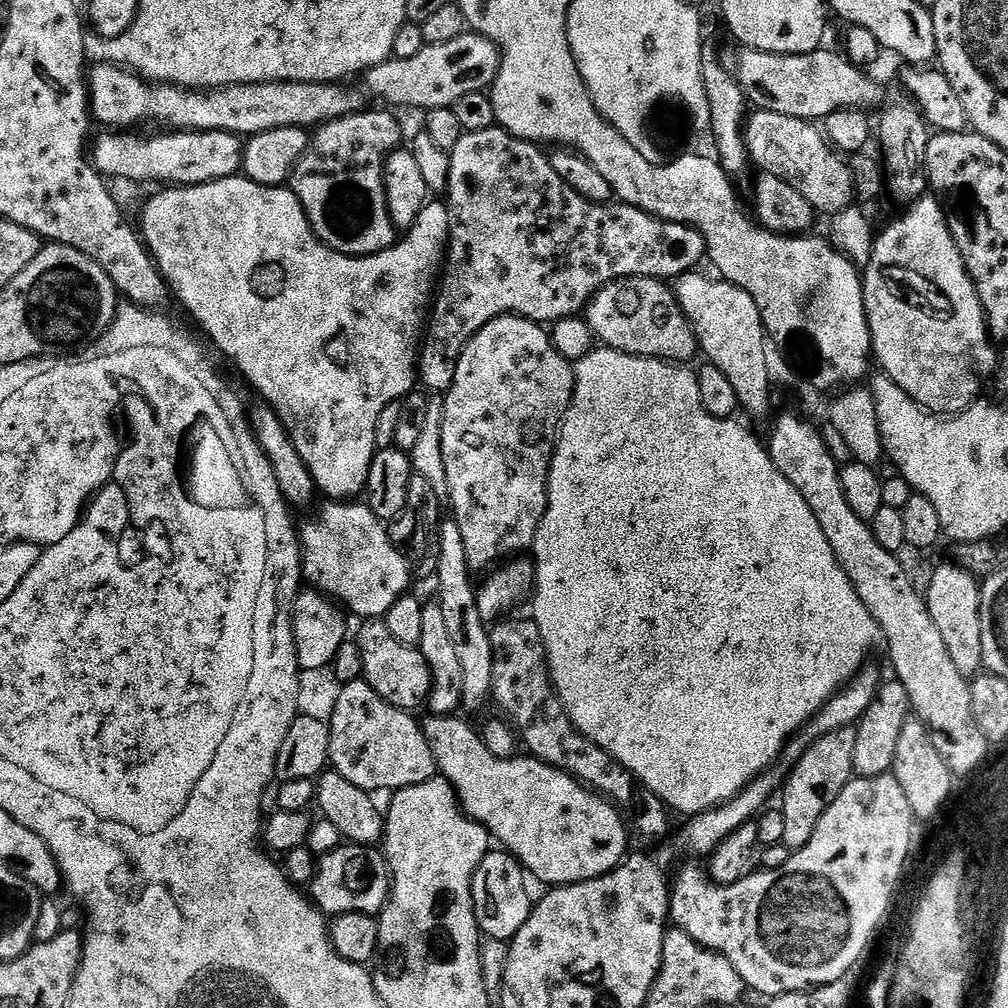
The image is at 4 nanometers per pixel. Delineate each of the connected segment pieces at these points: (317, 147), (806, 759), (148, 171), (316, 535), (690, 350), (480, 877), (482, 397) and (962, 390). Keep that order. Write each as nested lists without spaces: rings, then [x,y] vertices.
[[[361,110],[352,116],[343,116],[319,125],[311,137],[308,151],[296,164],[290,177],[292,193],[298,198],[314,234],[324,243],[325,248],[331,248],[341,256],[373,256],[391,248],[398,239],[398,229],[390,218],[384,193],[384,170],[381,161],[368,160],[368,148],[396,150],[401,147],[400,124],[391,116],[393,113],[388,112]]]
[[[855,727],[839,728],[808,745],[800,761],[791,765],[789,772],[792,773],[786,776],[782,784],[784,805],[779,805],[778,808],[782,818],[786,818],[786,827],[782,833],[783,844],[790,850],[806,846],[806,842],[814,838],[814,830],[818,830],[822,814],[854,778],[852,759],[855,741]]]
[[[168,130],[165,136],[134,136],[109,132],[93,141],[90,159],[101,175],[124,180],[157,180],[160,186],[209,184],[237,175],[244,162],[245,141],[226,130]]]
[[[324,502],[315,509],[316,517],[299,529],[302,553],[302,576],[313,589],[319,590],[333,601],[339,602],[349,613],[359,618],[383,618],[409,591],[408,583],[414,580],[406,566],[406,558],[392,545],[392,537],[385,521],[379,520],[364,502]]]
[[[631,276],[604,285],[601,292],[596,293],[588,305],[586,319],[593,337],[601,345],[611,348],[613,352],[625,352],[631,356],[651,356],[653,360],[666,360],[677,366],[687,365],[692,362],[688,360],[698,356],[698,345],[692,323],[685,318],[680,303],[676,300],[675,291],[663,280]]]
[[[489,850],[474,870],[472,901],[481,933],[489,940],[510,942],[518,934],[518,930],[526,926],[526,918],[530,918],[534,907],[534,896],[532,900],[528,893],[529,877],[524,865],[511,852],[499,851]]]
[[[499,316],[494,318],[462,350],[456,363],[454,382],[443,393],[444,417],[442,418],[442,459],[446,465],[446,482],[448,483],[447,503],[452,503],[451,515],[458,530],[462,530],[462,538],[466,542],[466,558],[468,567],[473,573],[480,574],[501,562],[507,561],[513,554],[520,554],[523,548],[531,549],[536,542],[536,531],[546,514],[548,505],[548,468],[552,464],[552,454],[556,450],[556,437],[560,431],[560,423],[568,413],[572,401],[572,392],[576,388],[576,370],[573,361],[568,360],[554,346],[549,329],[524,316]]]
[[[925,194],[905,208],[908,209],[897,220],[879,229],[872,245],[872,261],[862,270],[872,354],[879,371],[894,378],[914,402],[933,414],[951,418],[981,399],[984,380],[991,381],[997,371],[998,348],[988,333],[978,290],[948,229],[945,205],[935,195]]]

